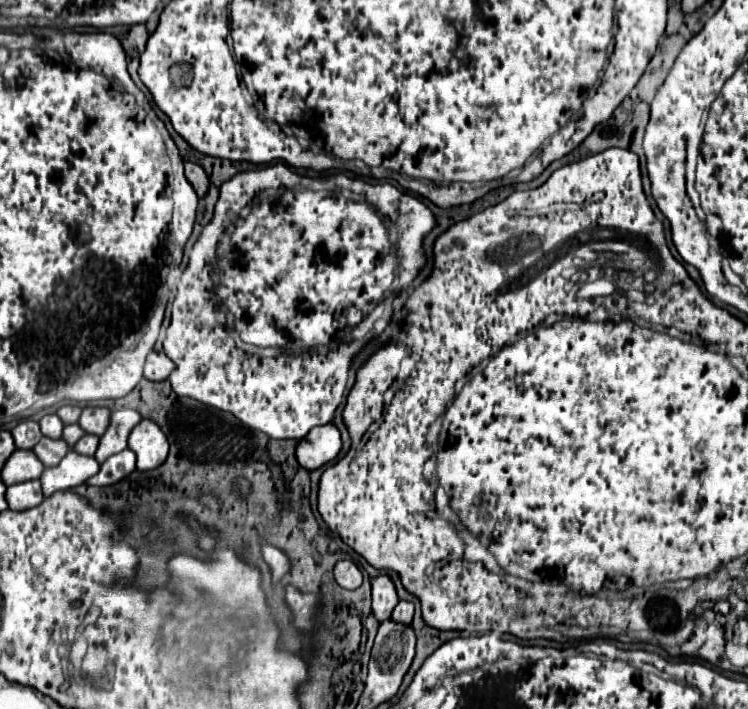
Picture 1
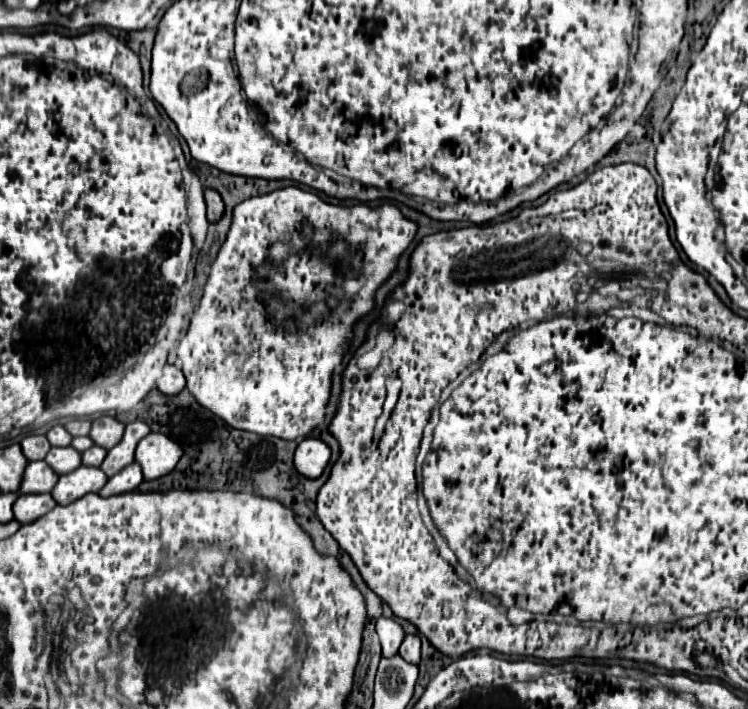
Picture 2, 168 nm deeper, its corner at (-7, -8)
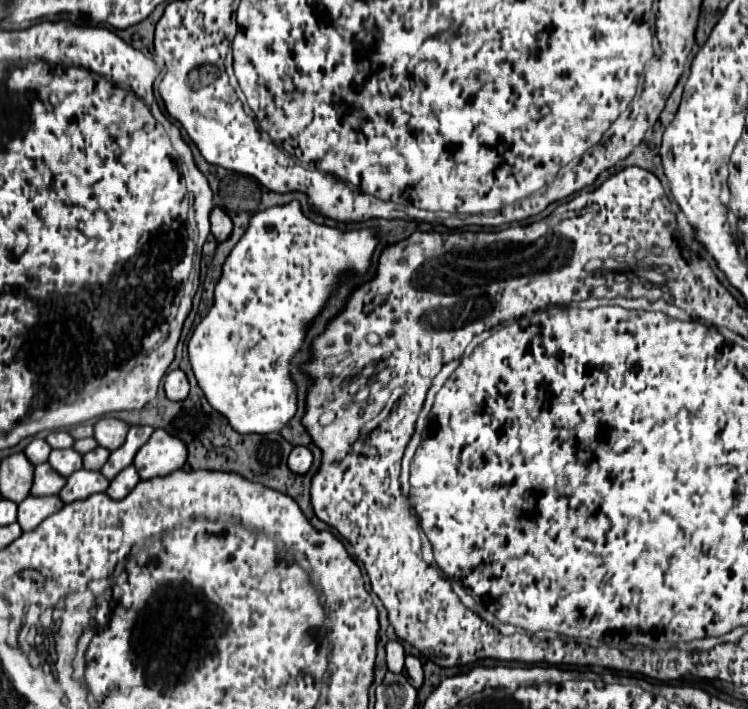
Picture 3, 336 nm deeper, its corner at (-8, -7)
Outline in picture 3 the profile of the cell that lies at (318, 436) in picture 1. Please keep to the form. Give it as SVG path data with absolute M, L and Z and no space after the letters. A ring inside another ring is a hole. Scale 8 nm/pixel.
M293 447L289 455L289 469L293 473L307 473L313 465L313 453L307 447Z

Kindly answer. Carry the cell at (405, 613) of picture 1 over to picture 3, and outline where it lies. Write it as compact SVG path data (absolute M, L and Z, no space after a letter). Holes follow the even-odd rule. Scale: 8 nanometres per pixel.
M405 655L405 673L407 673L407 677L411 679L411 685L413 687L421 687L421 683L423 683L423 667L421 667L421 661L419 661L419 657L415 657L415 655Z

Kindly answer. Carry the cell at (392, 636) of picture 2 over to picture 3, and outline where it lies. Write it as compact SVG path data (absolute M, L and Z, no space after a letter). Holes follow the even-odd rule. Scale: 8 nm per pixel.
M399 639L387 641L385 651L387 651L387 667L395 673L401 673L403 671L403 659L405 659L405 649L403 649L401 641Z

